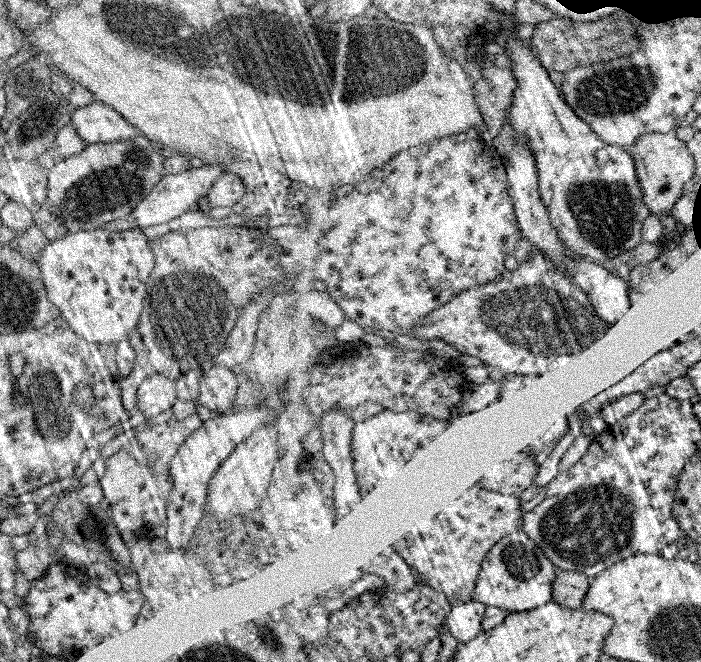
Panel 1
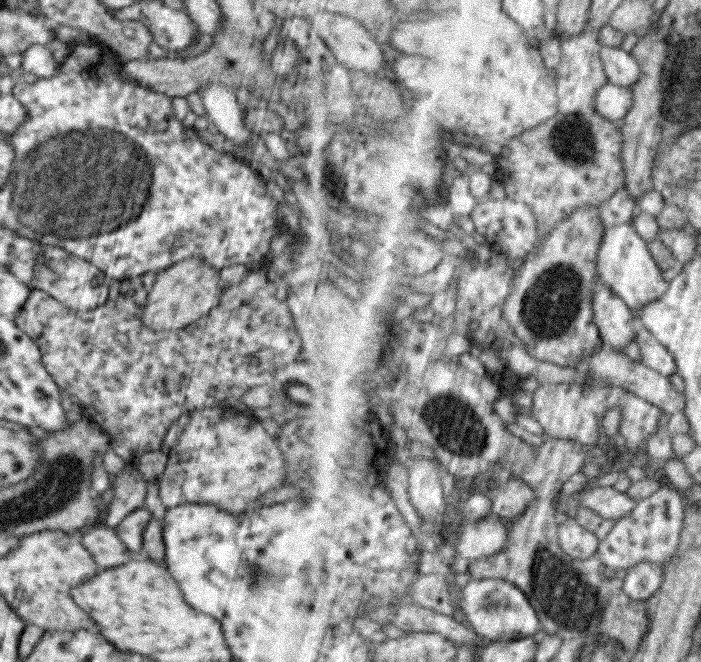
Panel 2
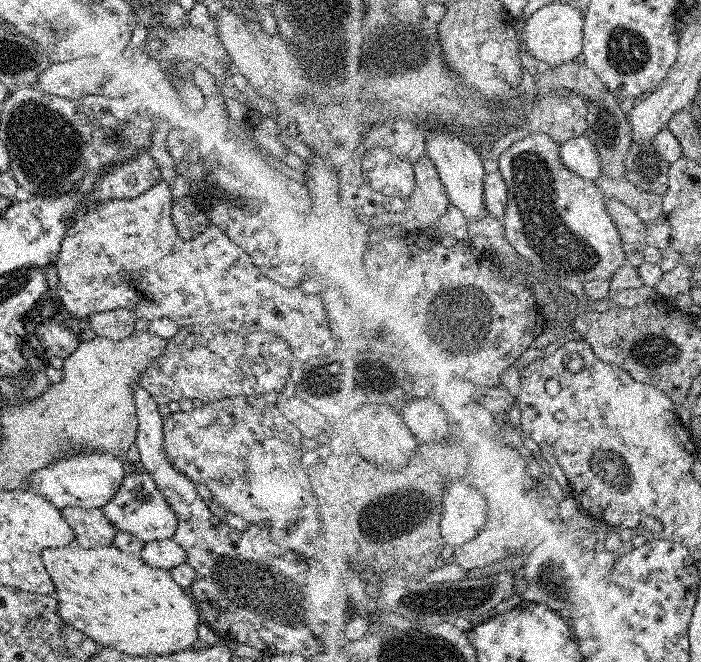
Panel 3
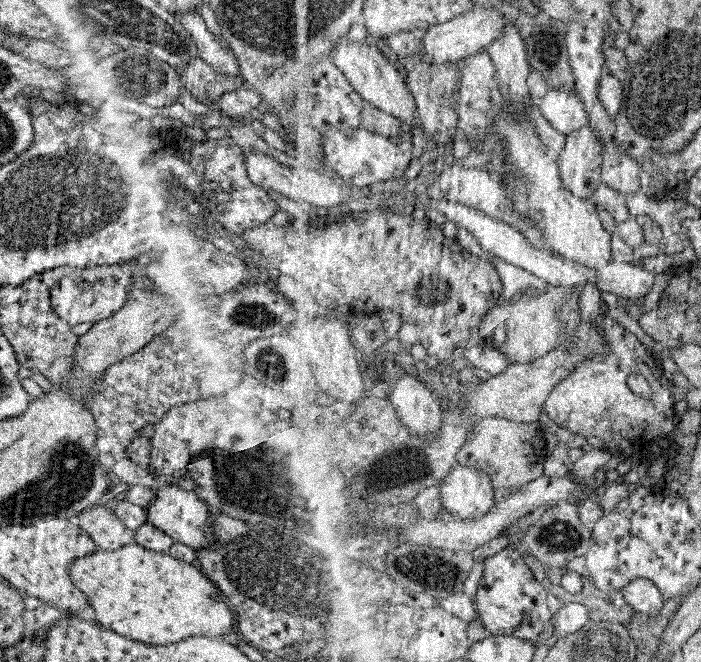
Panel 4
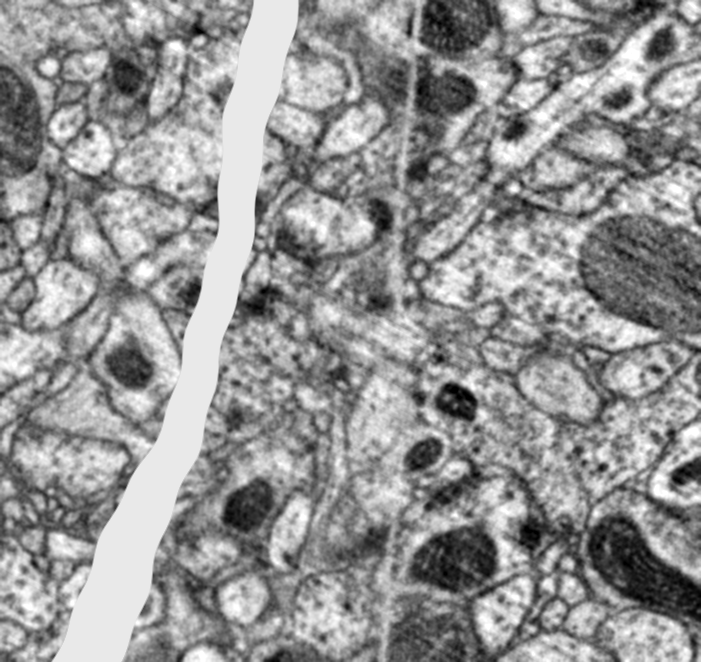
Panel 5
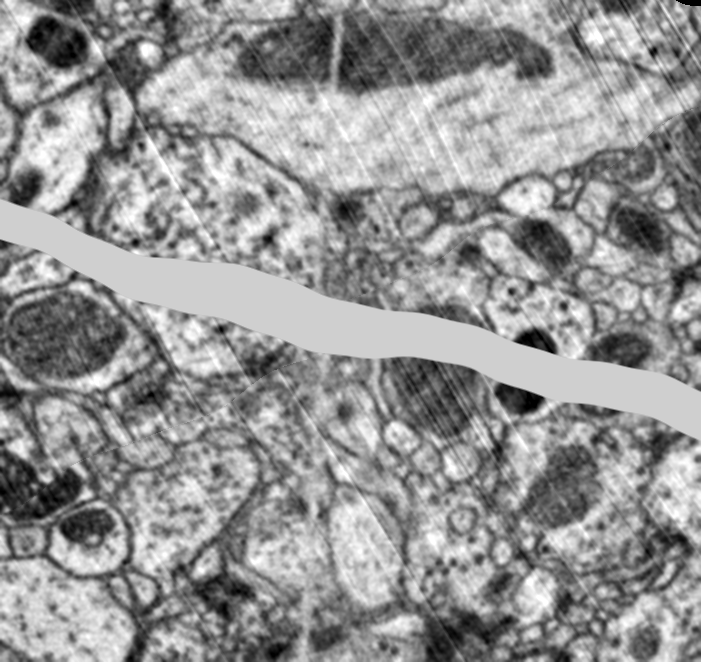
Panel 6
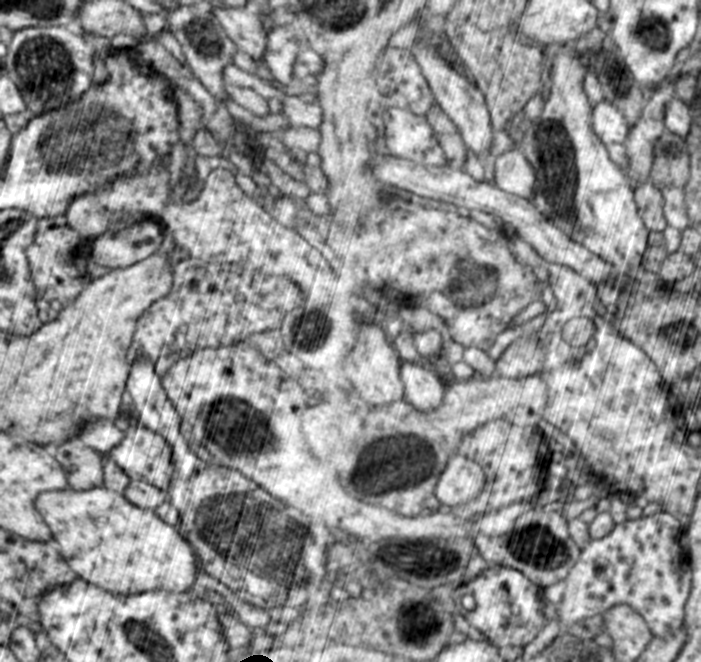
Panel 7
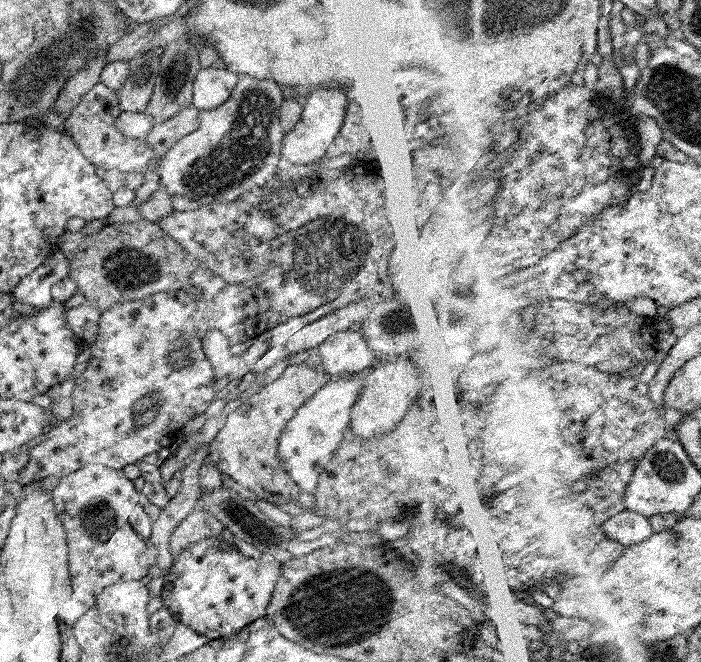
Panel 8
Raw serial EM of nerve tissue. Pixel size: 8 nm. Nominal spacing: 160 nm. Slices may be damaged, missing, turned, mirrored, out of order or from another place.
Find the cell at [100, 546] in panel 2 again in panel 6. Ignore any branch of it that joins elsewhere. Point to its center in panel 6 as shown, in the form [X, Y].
[30, 541]

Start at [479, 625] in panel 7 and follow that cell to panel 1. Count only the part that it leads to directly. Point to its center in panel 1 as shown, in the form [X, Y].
[68, 618]

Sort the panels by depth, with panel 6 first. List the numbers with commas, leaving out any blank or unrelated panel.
6, 1, 8, 3, 7, 4, 5, 2

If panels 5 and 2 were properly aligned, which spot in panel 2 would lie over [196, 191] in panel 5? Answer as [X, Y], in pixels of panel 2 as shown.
[493, 133]

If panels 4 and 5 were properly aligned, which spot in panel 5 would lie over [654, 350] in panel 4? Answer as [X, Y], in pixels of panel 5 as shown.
[27, 403]

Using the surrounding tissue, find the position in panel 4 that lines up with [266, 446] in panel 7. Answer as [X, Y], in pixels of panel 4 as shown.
[273, 480]

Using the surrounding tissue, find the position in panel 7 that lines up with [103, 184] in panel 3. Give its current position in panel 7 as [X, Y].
[105, 121]

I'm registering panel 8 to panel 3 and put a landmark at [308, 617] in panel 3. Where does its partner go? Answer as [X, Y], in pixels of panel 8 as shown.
[453, 566]

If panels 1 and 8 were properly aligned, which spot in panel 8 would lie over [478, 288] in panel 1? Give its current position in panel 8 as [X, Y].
[628, 230]

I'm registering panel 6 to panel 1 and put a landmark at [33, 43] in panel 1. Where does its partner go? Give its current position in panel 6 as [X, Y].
[612, 139]

